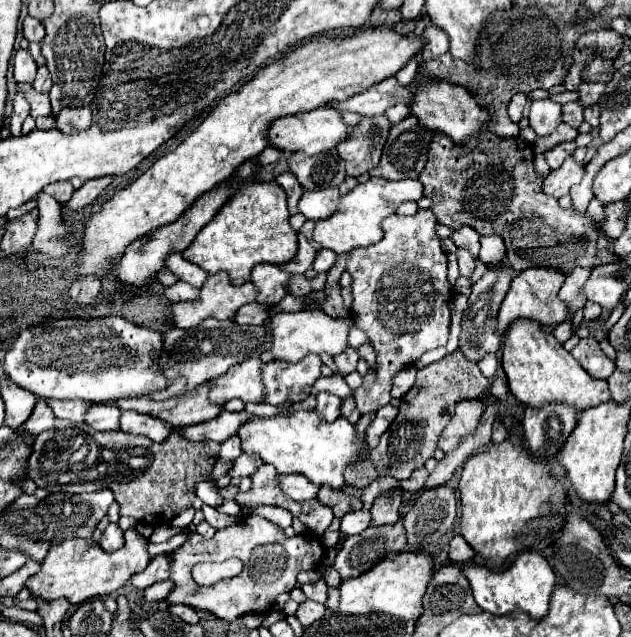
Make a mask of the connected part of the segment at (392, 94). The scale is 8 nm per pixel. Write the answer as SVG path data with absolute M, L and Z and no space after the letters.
M396 77L384 79L376 85L372 85L370 89L352 95L350 99L336 103L336 109L340 111L356 111L364 117L376 117L382 115L388 107L404 101L406 105L410 105L412 101L412 89L410 87L402 87Z

